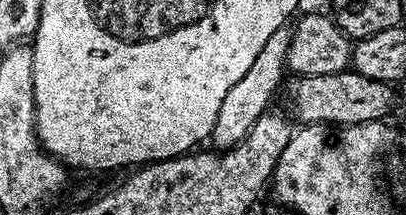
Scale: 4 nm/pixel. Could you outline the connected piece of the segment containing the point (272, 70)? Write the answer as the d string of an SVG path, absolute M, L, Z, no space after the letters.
M286 25L275 29L275 33L271 33L271 37L267 37L263 49L259 49L251 69L247 69L247 73L243 73L243 77L239 77L239 81L235 81L235 85L231 85L231 89L227 89L227 97L223 97L223 105L219 105L219 117L213 126L211 143L214 148L228 149L237 146L239 141L243 141L243 137L247 137L251 125L255 125L255 121L259 121L261 114L270 110L272 103L269 102L273 99L273 93L276 89L278 92L287 75L285 62L292 36L292 26Z

